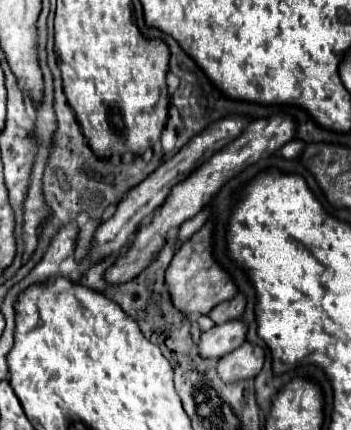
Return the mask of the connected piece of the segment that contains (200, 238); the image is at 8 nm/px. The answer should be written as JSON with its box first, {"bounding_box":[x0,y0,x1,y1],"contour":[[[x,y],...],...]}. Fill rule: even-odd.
{"bounding_box":[165,222,239,314],"contour":[[[213,222],[205,224],[197,234],[181,244],[165,274],[165,282],[173,304],[185,314],[207,314],[217,304],[233,298],[239,292],[235,280],[213,256]]]}

